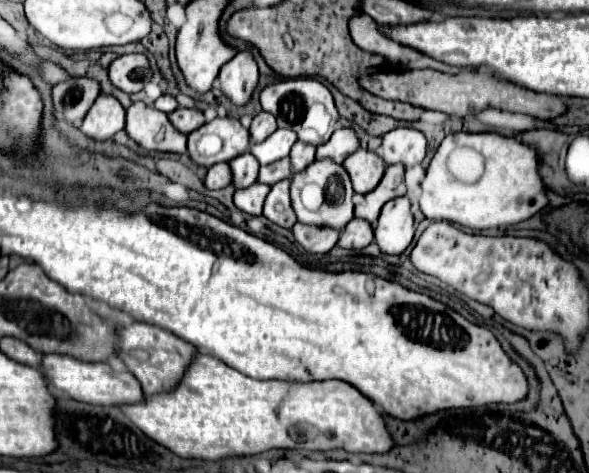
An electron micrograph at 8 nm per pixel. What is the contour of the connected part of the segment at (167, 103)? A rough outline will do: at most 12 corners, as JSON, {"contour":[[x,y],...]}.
{"contour":[[172,95],[154,101],[158,111],[172,113],[178,107]]}

